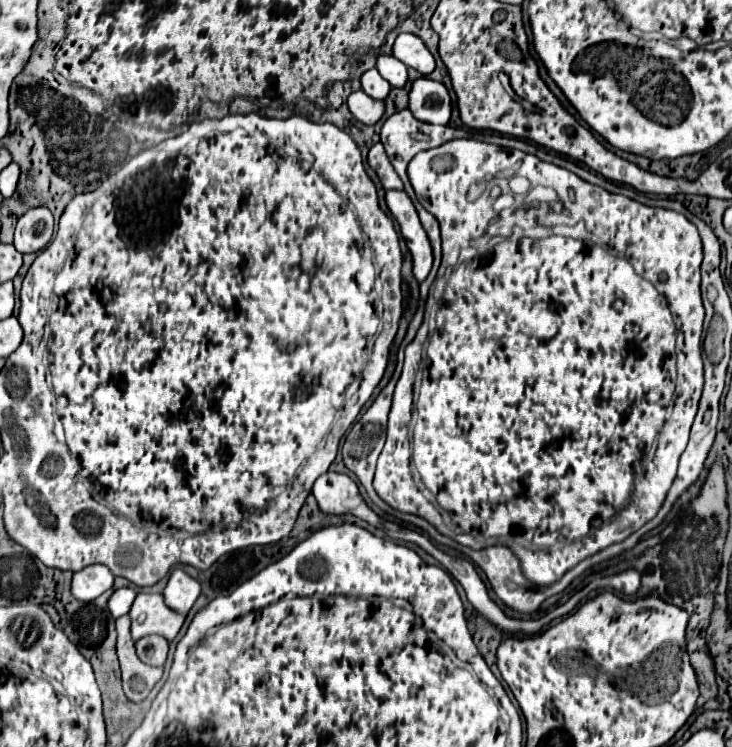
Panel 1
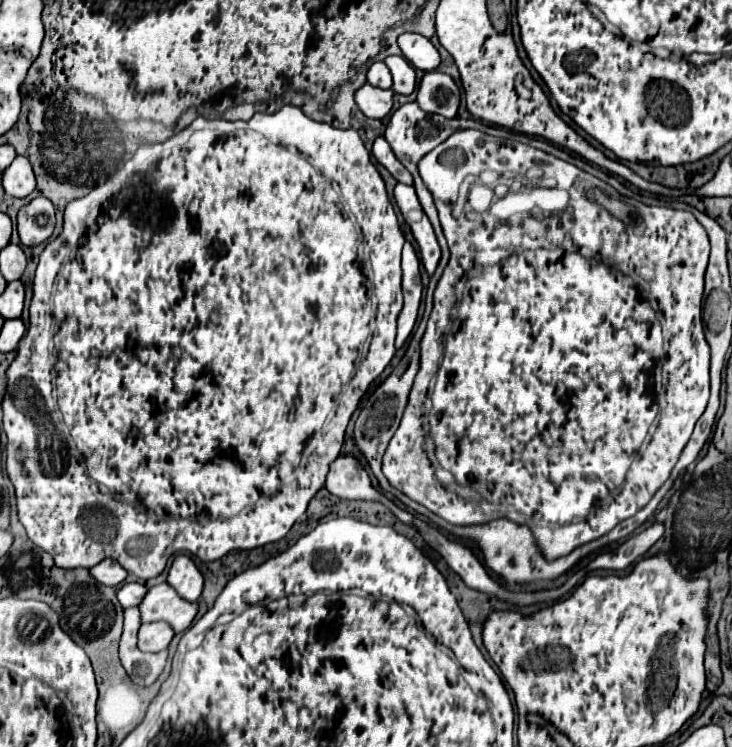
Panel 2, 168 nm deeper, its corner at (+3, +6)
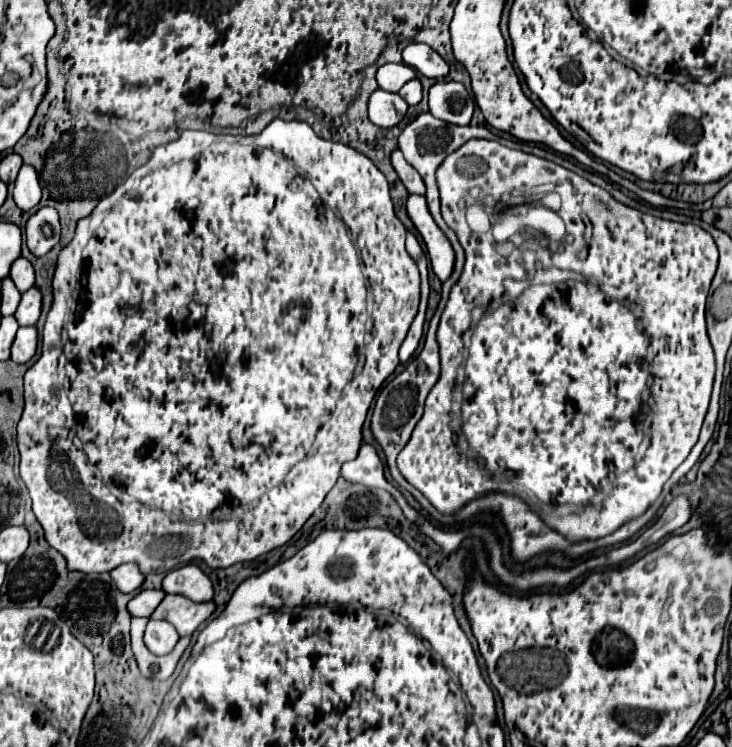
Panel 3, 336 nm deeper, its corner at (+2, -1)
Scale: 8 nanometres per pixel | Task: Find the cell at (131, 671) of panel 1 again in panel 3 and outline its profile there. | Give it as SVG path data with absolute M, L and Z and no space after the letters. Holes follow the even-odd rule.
M132 618L132 652L136 656L136 662L140 666L140 672L146 678L156 678L156 680L166 680L172 676L182 652L190 644L190 636L180 638L176 648L166 654L166 656L156 656L152 654L146 644L144 644L144 628L146 628L146 618Z

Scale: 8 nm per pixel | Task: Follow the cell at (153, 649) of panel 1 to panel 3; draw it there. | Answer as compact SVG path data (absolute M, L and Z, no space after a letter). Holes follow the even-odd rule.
M150 620L146 626L144 642L154 654L168 654L180 640L176 628L166 620Z

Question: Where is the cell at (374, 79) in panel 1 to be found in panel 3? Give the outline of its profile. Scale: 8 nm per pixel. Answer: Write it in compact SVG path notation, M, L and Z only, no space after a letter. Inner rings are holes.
M384 64L376 74L380 88L386 92L398 92L406 82L414 78L418 78L418 72L406 64Z

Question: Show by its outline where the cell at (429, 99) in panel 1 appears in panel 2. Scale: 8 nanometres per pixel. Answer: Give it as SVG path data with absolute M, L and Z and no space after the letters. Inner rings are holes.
M425 73L417 89L417 105L427 113L455 117L459 109L459 89L445 73Z

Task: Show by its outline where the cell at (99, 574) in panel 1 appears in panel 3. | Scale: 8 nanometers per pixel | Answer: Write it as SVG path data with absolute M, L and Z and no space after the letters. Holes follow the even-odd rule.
M128 562L128 564L122 564L122 566L114 568L110 572L110 576L112 576L112 582L116 584L116 588L122 590L122 592L134 592L144 582L144 574L140 572L136 562Z

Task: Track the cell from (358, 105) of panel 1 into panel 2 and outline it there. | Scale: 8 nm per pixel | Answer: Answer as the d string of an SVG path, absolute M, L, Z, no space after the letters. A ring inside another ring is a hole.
M365 83L361 89L355 91L355 103L369 119L383 119L393 107L393 91L377 89Z

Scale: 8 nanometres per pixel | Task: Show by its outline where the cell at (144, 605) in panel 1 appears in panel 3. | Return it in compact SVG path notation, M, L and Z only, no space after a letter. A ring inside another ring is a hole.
M168 594L158 610L152 614L154 620L166 620L170 624L174 624L174 628L178 630L180 636L192 634L204 620L208 620L208 616L216 610L216 604L210 602L192 602L186 596L178 596L178 594Z

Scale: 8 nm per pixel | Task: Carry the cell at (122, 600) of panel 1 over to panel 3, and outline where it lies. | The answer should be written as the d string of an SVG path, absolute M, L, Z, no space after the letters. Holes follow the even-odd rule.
M142 590L140 594L136 594L130 602L130 614L132 616L142 616L142 618L150 618L152 612L158 608L158 604L164 600L166 592L164 590Z

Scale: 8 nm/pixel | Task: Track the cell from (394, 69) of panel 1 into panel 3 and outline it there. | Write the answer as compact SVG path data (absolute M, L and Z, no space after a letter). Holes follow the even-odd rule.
M420 80L408 82L408 84L400 90L400 96L402 96L410 106L416 106L416 104L422 100L422 84L420 84Z

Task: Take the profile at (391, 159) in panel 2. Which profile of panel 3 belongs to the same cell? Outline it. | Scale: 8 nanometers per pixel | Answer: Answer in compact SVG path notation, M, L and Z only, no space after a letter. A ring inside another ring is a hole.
M400 150L392 152L392 166L398 172L400 180L404 182L404 186L408 188L410 194L422 194L422 196L426 194L426 186L424 186L422 176L404 160L404 156L402 156Z

